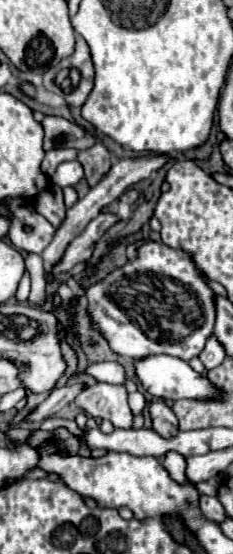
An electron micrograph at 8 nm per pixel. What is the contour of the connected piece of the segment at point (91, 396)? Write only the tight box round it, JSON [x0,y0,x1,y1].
[75,383,133,429]

